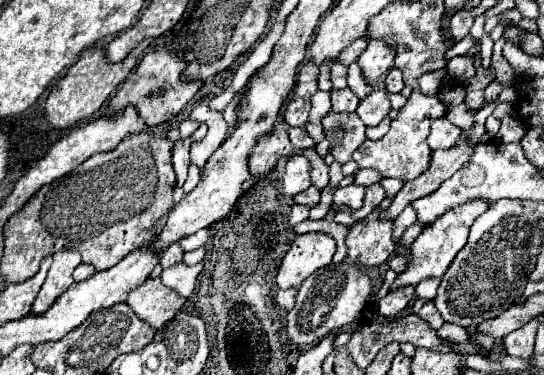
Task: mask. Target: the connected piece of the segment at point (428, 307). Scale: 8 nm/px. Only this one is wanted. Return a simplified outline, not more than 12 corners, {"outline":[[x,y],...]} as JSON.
{"outline":[[432,302],[420,308],[418,316],[438,330],[444,324]]}

